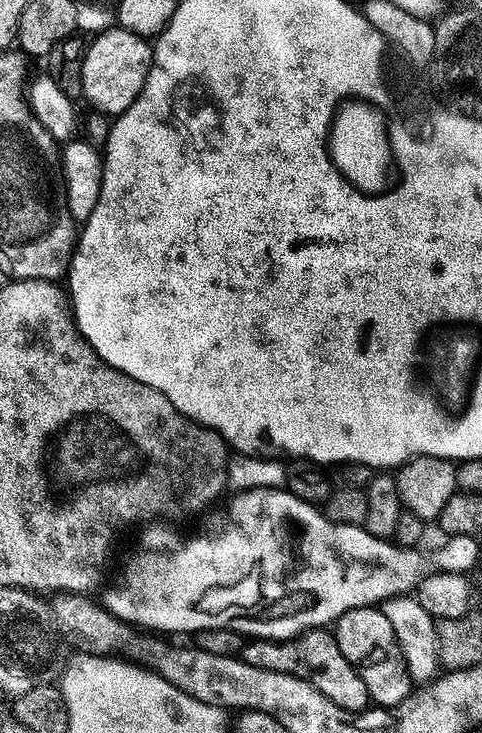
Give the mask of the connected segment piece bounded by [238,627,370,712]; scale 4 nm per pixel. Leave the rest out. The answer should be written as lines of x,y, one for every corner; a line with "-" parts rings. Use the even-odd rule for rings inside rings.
327,627
310,628
293,636
290,640
262,640
252,638
245,643
238,653
240,659
250,662
250,666
258,666
258,670
274,670
278,674
290,674
299,680
310,682
330,702
342,706
351,712
362,712
369,707
366,682
358,678
356,669
338,650
335,635

